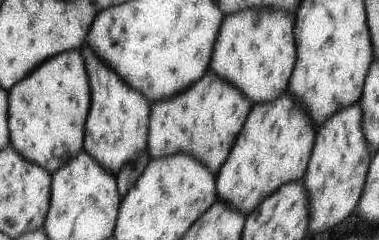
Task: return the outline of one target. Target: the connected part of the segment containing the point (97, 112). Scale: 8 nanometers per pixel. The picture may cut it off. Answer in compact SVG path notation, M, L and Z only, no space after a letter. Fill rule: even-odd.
M83 45L81 55L85 61L91 87L91 109L85 125L83 149L87 150L104 169L116 175L127 161L137 157L137 153L147 152L147 119L151 103L141 91L129 87L113 69L109 69L101 61L101 57L97 57L93 47Z

